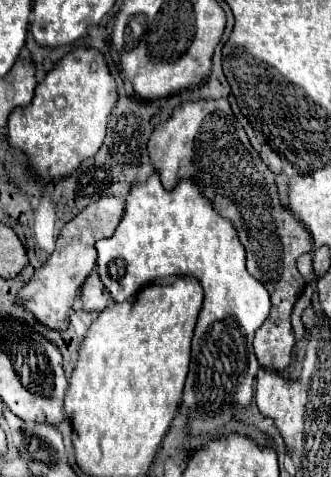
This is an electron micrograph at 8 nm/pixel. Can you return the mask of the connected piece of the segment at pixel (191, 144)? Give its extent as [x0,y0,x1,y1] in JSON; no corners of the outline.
[147,97,311,371]

